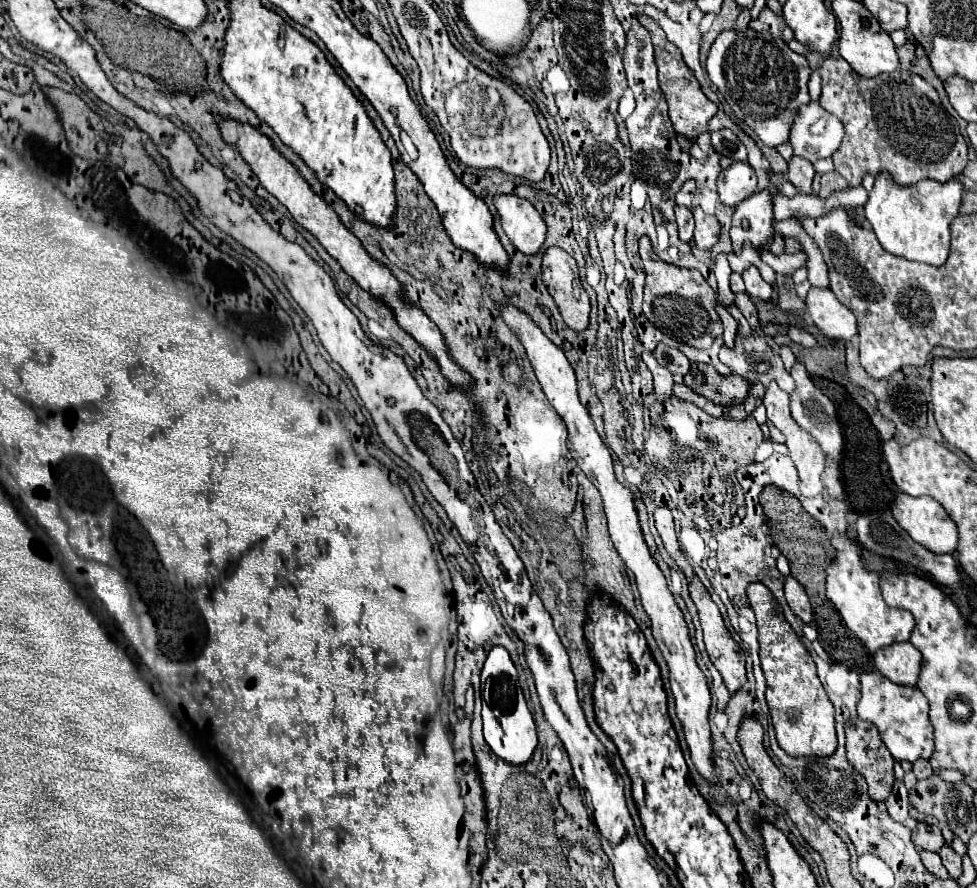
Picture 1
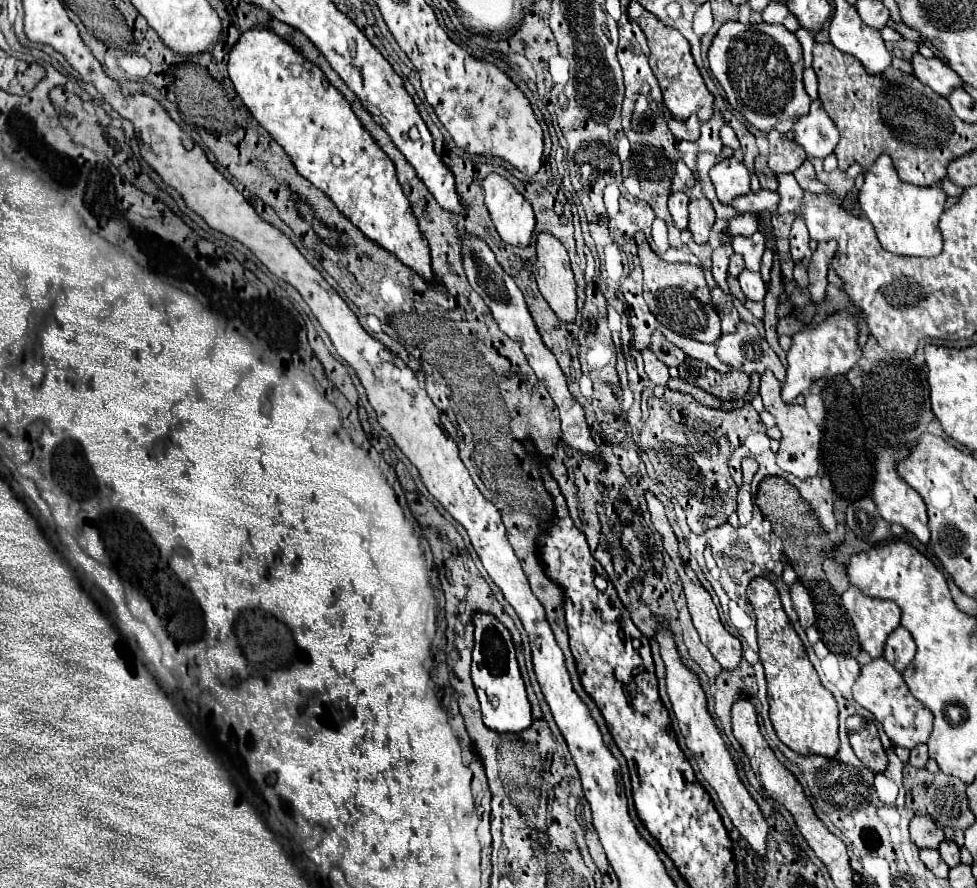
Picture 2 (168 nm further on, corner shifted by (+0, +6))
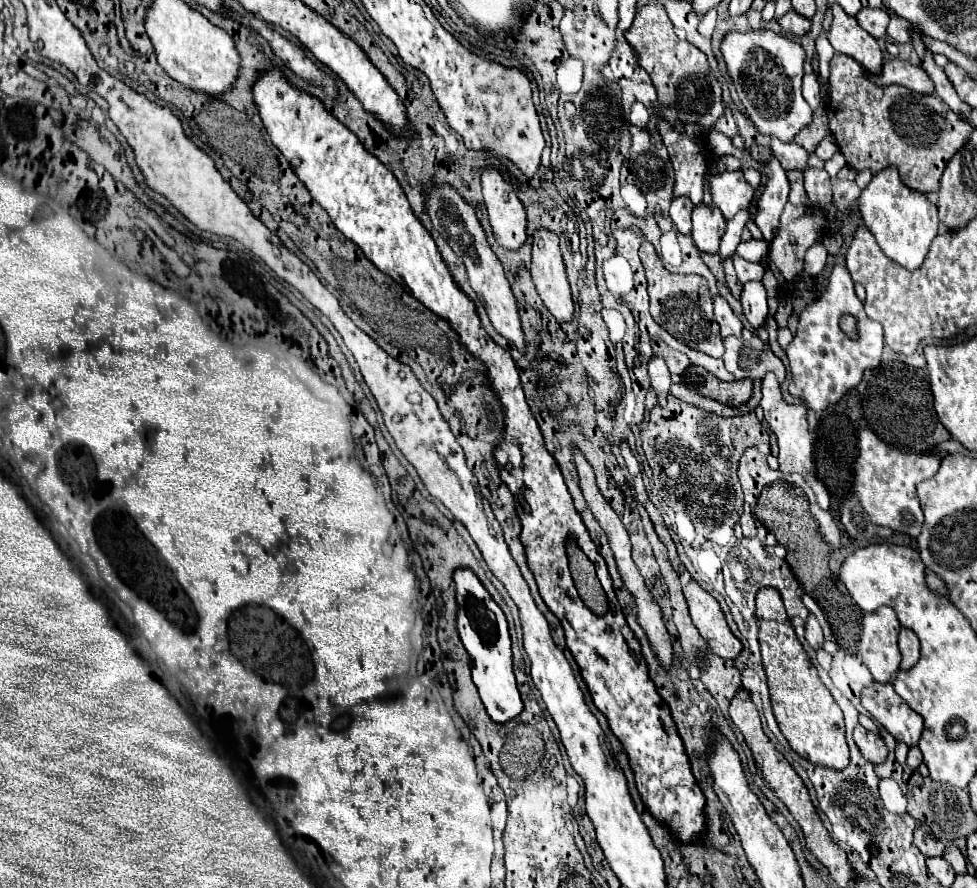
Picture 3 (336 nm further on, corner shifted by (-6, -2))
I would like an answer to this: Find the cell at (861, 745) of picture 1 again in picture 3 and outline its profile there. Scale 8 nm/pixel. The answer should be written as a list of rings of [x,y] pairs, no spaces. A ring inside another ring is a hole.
[[[857,725],[853,731],[853,739],[857,743],[857,747],[861,749],[863,757],[871,763],[883,763],[887,759],[887,747],[881,739],[879,733],[875,731],[867,731],[865,727]]]

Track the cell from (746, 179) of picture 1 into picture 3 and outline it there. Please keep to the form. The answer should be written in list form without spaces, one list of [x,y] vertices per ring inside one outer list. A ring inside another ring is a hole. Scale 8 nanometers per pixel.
[[[723,171],[713,175],[709,191],[715,207],[721,209],[725,219],[733,219],[733,215],[741,209],[749,209],[753,201],[753,189],[741,171]]]

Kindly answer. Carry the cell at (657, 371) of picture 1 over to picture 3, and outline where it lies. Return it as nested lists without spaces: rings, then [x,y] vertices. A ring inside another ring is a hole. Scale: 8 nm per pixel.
[[[653,357],[649,361],[649,377],[651,377],[651,385],[659,397],[659,403],[665,403],[665,399],[669,395],[669,385],[671,385],[671,373],[661,357]]]

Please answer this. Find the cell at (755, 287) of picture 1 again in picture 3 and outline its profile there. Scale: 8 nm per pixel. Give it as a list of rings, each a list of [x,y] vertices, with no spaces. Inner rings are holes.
[[[751,281],[743,285],[741,293],[741,305],[743,305],[743,315],[747,321],[753,325],[755,331],[759,331],[765,325],[767,319],[767,299],[765,299],[765,287],[759,281]]]

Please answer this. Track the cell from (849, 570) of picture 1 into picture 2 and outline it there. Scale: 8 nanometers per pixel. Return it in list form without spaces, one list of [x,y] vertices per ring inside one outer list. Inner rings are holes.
[[[849,585],[841,595],[841,603],[857,629],[863,651],[871,657],[881,657],[885,639],[901,625],[899,605],[885,599],[865,597],[855,585]]]

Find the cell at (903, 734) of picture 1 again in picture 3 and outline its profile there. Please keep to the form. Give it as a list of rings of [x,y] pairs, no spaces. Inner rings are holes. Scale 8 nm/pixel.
[[[871,683],[861,693],[861,705],[877,719],[897,741],[917,745],[923,733],[923,717],[919,717],[893,689],[891,683]]]

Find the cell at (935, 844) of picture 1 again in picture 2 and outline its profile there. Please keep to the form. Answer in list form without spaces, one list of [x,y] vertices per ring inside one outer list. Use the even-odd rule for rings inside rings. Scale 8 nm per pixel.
[[[915,813],[915,817],[909,823],[909,831],[911,831],[911,839],[921,849],[925,849],[925,847],[937,849],[937,845],[945,839],[943,829],[937,827],[937,823],[925,813]]]

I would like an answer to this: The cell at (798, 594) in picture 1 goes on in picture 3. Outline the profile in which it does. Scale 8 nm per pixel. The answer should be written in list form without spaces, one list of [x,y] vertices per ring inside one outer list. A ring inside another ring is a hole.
[[[809,615],[807,625],[805,625],[805,639],[807,639],[807,643],[809,643],[813,649],[821,649],[821,647],[823,647],[821,637],[823,637],[823,631],[821,631],[819,621],[817,621],[813,615]]]

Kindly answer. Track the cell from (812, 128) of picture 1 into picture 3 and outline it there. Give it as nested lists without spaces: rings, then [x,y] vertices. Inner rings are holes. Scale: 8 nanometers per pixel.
[[[827,135],[827,137],[819,143],[819,147],[817,147],[815,155],[817,155],[819,159],[827,161],[827,159],[831,159],[831,157],[833,157],[833,153],[835,153],[835,151],[837,151],[837,145],[835,145],[833,137],[831,137],[831,135]]]

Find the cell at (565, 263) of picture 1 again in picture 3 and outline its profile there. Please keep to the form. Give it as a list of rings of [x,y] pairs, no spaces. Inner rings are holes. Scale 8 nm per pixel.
[[[549,229],[533,231],[531,277],[545,307],[557,321],[571,321],[573,301],[565,273],[565,263],[559,251],[559,237]]]

